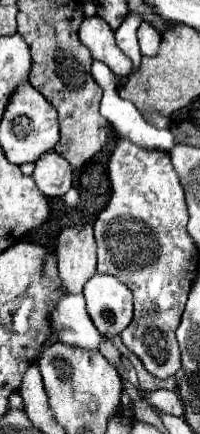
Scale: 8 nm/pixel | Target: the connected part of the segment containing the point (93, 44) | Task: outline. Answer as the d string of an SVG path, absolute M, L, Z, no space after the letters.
M100 16L84 18L78 28L78 36L92 52L92 58L104 62L116 76L128 76L132 72L132 60L116 46L114 30Z

